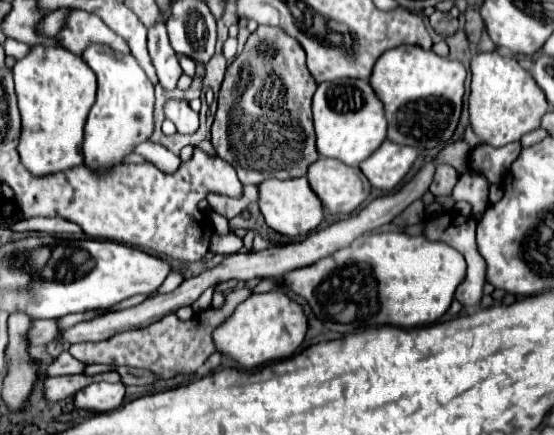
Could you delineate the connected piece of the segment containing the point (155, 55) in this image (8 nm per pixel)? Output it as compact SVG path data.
M157 22L157 24L153 24L153 28L149 28L149 56L157 70L159 84L167 90L173 90L177 86L177 80L183 74L183 70L179 68L177 54L171 48L163 22Z

